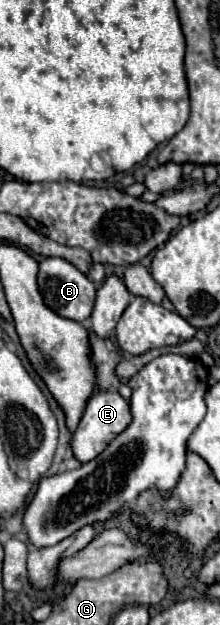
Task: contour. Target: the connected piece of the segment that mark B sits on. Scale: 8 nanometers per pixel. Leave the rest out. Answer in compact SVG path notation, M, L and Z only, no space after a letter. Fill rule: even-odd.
M44 258L40 260L40 270L38 270L38 290L44 298L44 304L56 312L62 318L84 322L90 318L92 308L94 308L94 296L96 296L96 286L82 274L76 266L72 266L64 258Z

